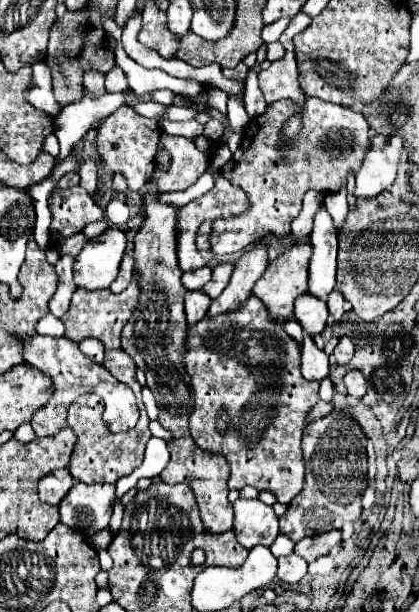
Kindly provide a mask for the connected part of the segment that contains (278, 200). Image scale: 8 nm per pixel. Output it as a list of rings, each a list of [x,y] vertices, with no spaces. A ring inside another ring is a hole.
[[[308,97],[302,105],[304,127],[298,137],[290,140],[284,137],[282,128],[296,109],[298,107],[289,99],[269,104],[266,111],[256,117],[256,123],[252,125],[254,131],[250,127],[244,129],[240,149],[224,165],[222,175],[232,185],[240,185],[248,193],[250,209],[244,215],[216,219],[212,223],[210,243],[216,255],[240,253],[248,245],[258,245],[264,237],[286,237],[290,233],[292,219],[302,211],[302,197],[308,189],[338,193],[346,183],[348,173],[356,173],[356,169],[360,169],[360,161],[364,161],[364,153],[368,153],[370,145],[370,127],[362,113],[344,105]]]

